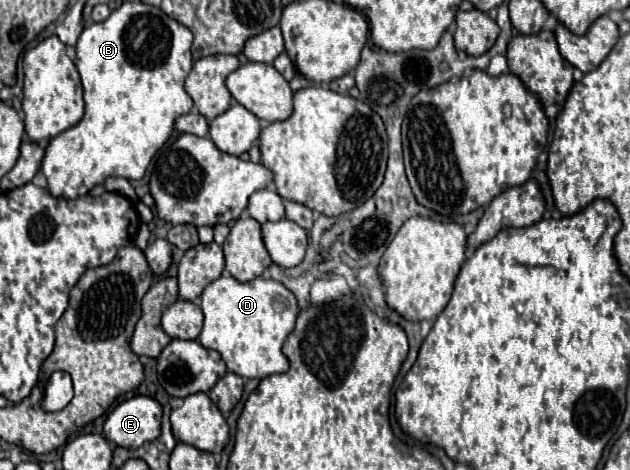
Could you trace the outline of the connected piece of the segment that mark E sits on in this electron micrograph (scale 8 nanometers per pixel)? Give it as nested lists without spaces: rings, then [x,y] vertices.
[[[133,396],[115,406],[107,416],[103,434],[117,446],[135,450],[143,442],[151,442],[161,434],[163,408],[149,396]]]

